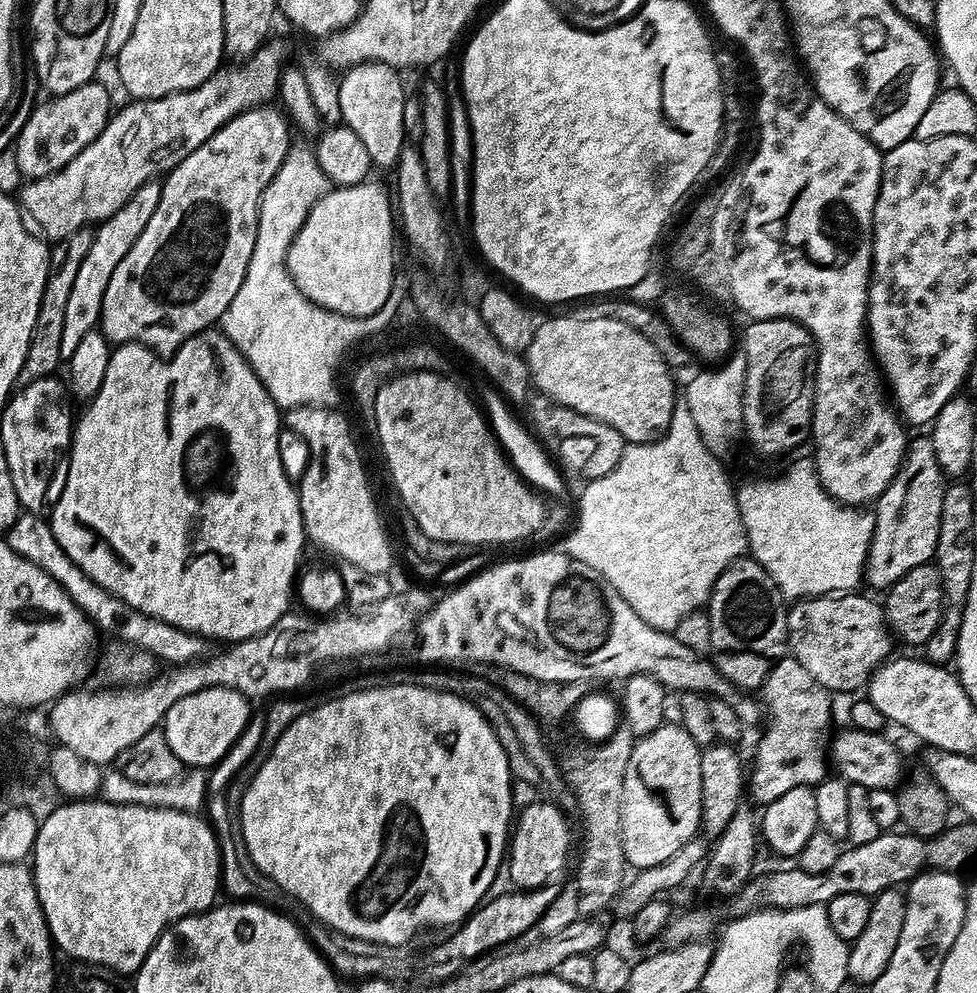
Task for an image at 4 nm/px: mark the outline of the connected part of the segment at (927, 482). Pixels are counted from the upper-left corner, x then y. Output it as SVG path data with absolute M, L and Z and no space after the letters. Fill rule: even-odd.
M931 435L909 439L904 461L890 486L874 501L876 525L864 563L863 579L872 588L887 590L914 566L929 563L936 555L938 526L942 522L944 471L938 464Z

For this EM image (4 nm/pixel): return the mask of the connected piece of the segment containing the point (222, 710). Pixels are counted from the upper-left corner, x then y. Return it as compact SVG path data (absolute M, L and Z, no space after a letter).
M207 688L186 694L186 698L178 698L178 702L174 702L174 706L170 706L164 716L162 725L166 742L170 742L170 750L174 750L174 754L178 754L186 766L196 770L211 769L243 734L250 719L248 704L249 697L229 688Z

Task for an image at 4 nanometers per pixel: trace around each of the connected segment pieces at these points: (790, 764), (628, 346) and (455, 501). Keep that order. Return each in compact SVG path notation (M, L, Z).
M786 654L776 661L770 674L766 674L762 689L762 704L766 709L768 729L765 730L764 737L756 748L756 761L753 762L752 768L750 764L750 796L752 792L751 799L757 805L767 806L774 803L776 799L782 798L787 791L794 790L795 787L812 788L829 775L830 760L826 753L830 748L828 727L832 724L832 700L834 700L833 693L818 682L814 682L814 677L802 667L802 662L798 662L791 654Z
M572 314L556 316L553 320L541 319L526 353L528 374L535 391L540 391L553 404L578 410L578 414L614 426L628 444L645 444L662 438L670 426L678 388L672 385L672 372L663 354L656 349L655 342L644 335L648 334L614 318L582 318Z
M411 372L405 376L396 376L390 382L386 382L382 390L378 390L378 398L374 406L376 436L380 439L380 448L384 451L388 472L396 483L396 492L400 495L401 502L408 507L407 515L412 516L414 522L418 522L420 529L430 534L430 538L438 538L442 542L479 546L479 544L512 544L515 540L526 539L527 536L535 537L539 527L542 526L546 509L545 501L539 500L540 496L529 487L525 479L512 466L504 449L498 443L485 413L478 407L477 401L472 401L454 381L447 380L448 378L447 375L438 372Z

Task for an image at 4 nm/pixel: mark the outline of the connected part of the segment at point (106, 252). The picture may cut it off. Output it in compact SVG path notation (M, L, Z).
M159 179L147 180L124 205L110 218L106 218L101 224L95 225L94 243L86 254L82 267L78 270L74 287L70 290L70 302L66 305L66 330L62 330L61 357L67 358L74 354L78 342L100 323L100 311L102 310L102 298L106 294L106 285L110 283L110 274L114 274L118 262L130 254L130 246L138 242L138 234L146 230L154 210L158 210L158 198L160 197L161 181Z

